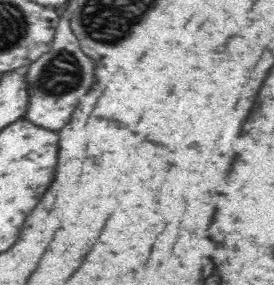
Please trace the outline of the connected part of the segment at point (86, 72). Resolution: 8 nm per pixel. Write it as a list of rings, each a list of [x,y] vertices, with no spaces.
[[[64,16],[59,17],[59,24],[49,52],[42,54],[33,64],[29,64],[29,69],[25,74],[27,83],[31,86],[27,118],[33,124],[49,128],[49,130],[59,130],[65,124],[69,124],[81,96],[85,96],[89,92],[89,90],[77,90],[77,86],[85,86],[91,76],[93,76],[93,84],[95,84],[95,74],[93,74],[95,66],[93,66],[91,58],[87,58],[81,52],[79,41],[71,30],[69,19]]]

